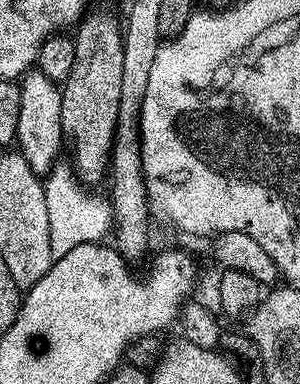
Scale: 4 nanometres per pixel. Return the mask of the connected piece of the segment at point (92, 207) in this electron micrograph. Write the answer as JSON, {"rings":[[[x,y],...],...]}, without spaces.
{"rings":[[[69,165],[54,166],[45,179],[44,187],[45,206],[49,216],[49,237],[52,238],[52,252],[56,258],[68,254],[75,246],[99,243],[111,233],[113,208],[109,199],[105,195],[82,192],[81,181]]]}

